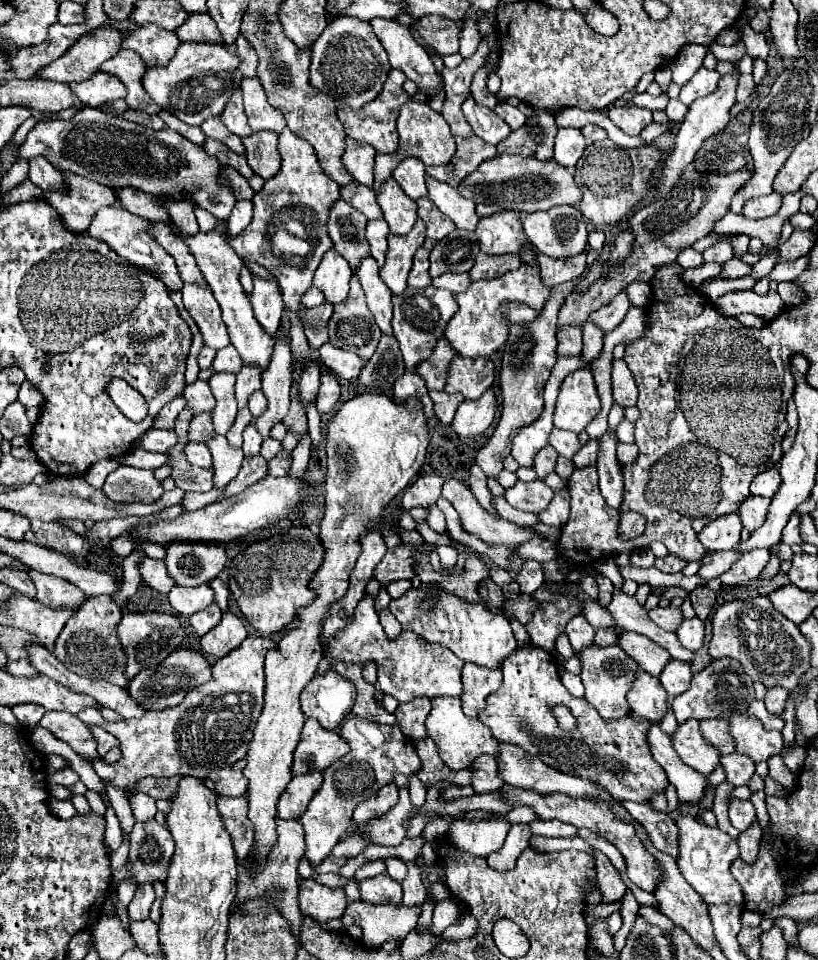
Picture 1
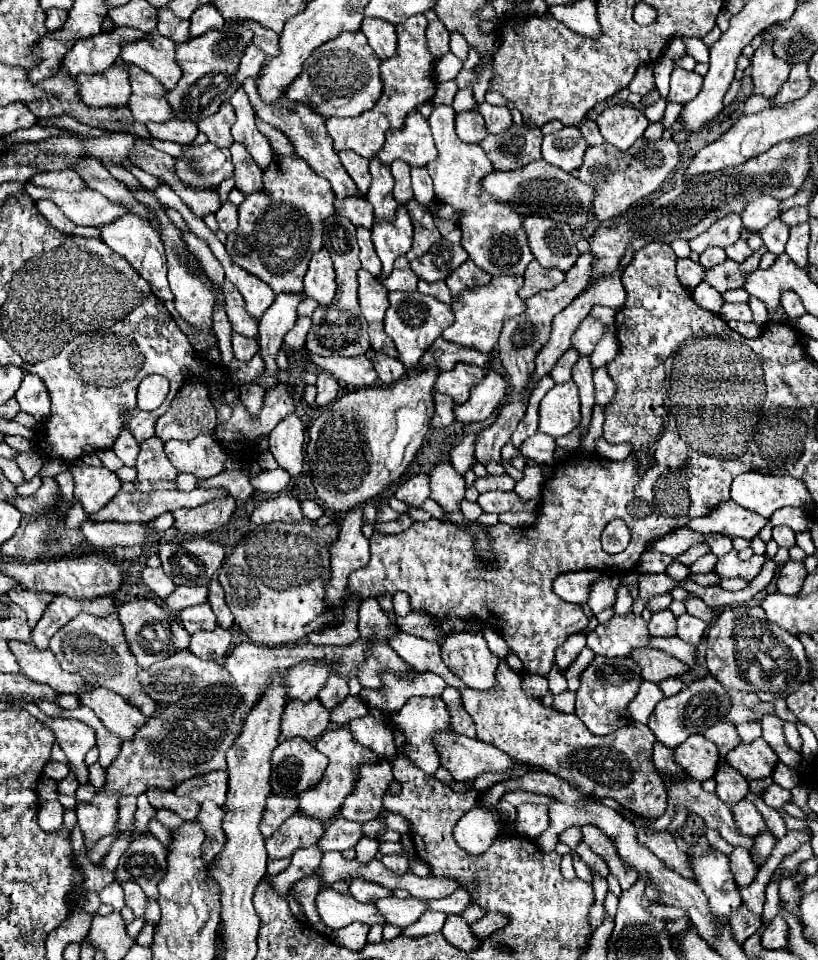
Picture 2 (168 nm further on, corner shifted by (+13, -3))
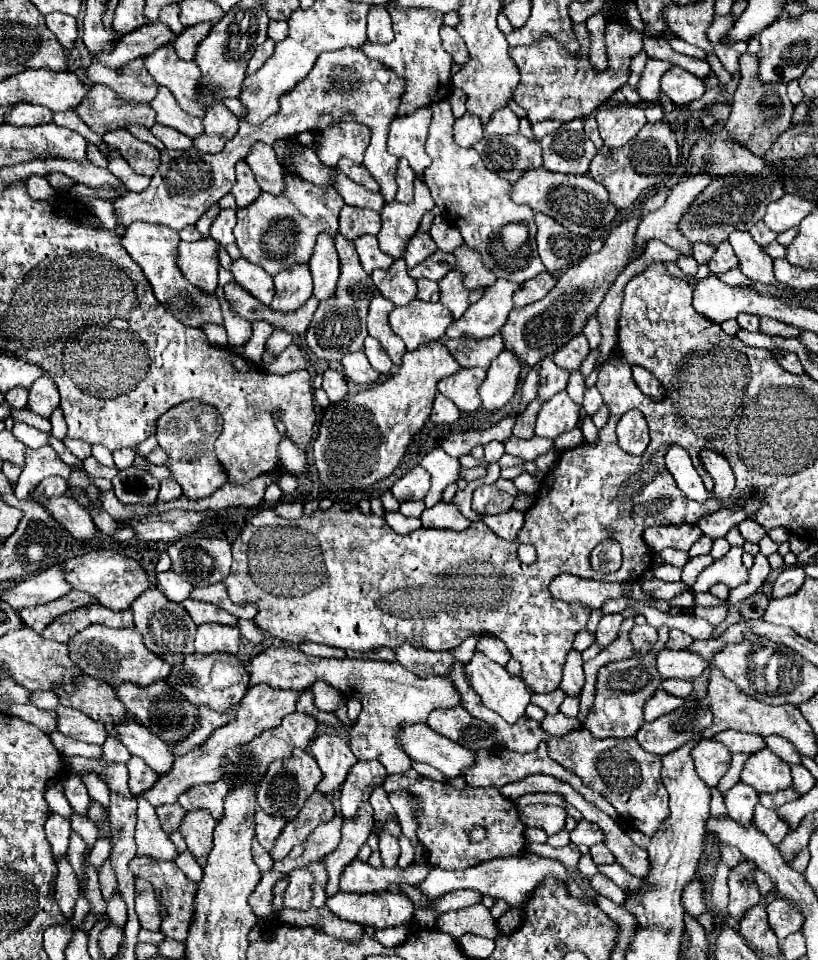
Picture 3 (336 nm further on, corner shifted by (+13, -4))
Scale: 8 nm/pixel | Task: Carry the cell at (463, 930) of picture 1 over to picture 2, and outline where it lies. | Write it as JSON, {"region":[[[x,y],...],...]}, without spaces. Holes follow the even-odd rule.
{"region":[[[488,913],[488,915],[484,915],[480,921],[472,923],[472,931],[474,931],[480,939],[486,939],[488,935],[492,935],[494,931],[498,931],[500,927],[506,927],[506,925],[508,925],[508,917],[506,917],[506,915]]]}

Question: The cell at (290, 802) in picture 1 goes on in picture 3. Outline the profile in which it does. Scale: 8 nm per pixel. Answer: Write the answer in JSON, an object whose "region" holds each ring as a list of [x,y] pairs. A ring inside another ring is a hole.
{"region":[[[262,808],[256,810],[256,840],[264,846],[264,850],[272,848],[284,824],[286,824],[286,818],[266,814]]]}

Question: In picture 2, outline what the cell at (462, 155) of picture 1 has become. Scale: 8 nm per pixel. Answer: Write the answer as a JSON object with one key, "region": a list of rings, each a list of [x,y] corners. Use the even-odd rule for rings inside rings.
{"region":[[[432,105],[430,115],[430,127],[434,135],[434,143],[438,149],[438,159],[430,161],[426,165],[428,173],[433,181],[434,193],[440,203],[452,205],[458,213],[458,227],[462,231],[462,247],[468,251],[470,259],[488,275],[500,277],[500,275],[524,275],[528,263],[534,259],[526,231],[522,227],[522,217],[508,207],[508,203],[500,203],[498,199],[492,199],[482,189],[484,175],[490,175],[494,169],[484,155],[480,145],[470,145],[458,139],[454,131],[454,109],[450,105]]]}

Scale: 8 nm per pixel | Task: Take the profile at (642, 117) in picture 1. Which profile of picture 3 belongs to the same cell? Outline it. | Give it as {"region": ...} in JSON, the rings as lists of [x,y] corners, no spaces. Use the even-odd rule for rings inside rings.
{"region":[[[612,106],[596,112],[596,120],[600,126],[600,136],[604,146],[620,148],[628,140],[632,140],[640,128],[646,124],[642,106]]]}

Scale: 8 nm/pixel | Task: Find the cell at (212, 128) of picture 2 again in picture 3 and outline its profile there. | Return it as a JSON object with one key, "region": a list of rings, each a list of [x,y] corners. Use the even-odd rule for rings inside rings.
{"region":[[[212,104],[212,108],[206,110],[202,124],[204,132],[194,138],[194,148],[200,152],[216,154],[238,132],[240,118],[230,112],[224,104]]]}

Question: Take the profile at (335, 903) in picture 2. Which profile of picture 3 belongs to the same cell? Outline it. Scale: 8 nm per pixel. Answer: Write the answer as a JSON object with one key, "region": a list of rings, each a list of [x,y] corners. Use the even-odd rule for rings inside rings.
{"region":[[[338,892],[326,900],[328,910],[350,922],[372,926],[376,930],[408,924],[412,918],[412,900],[406,894],[346,894]]]}

